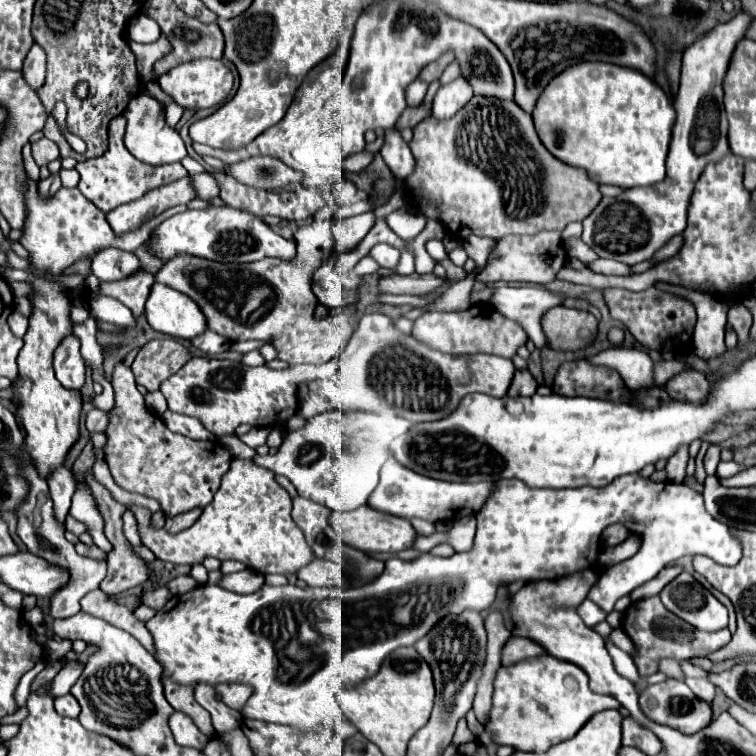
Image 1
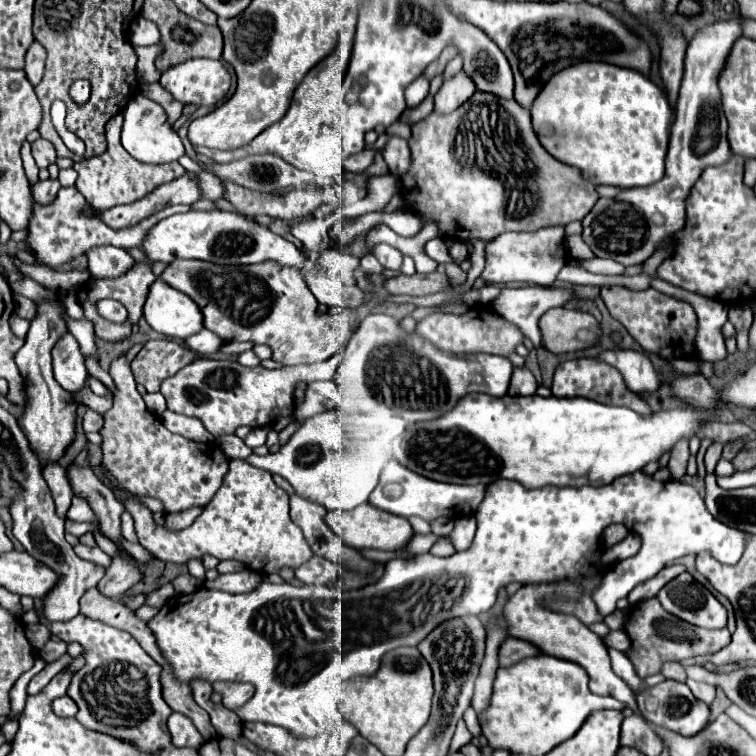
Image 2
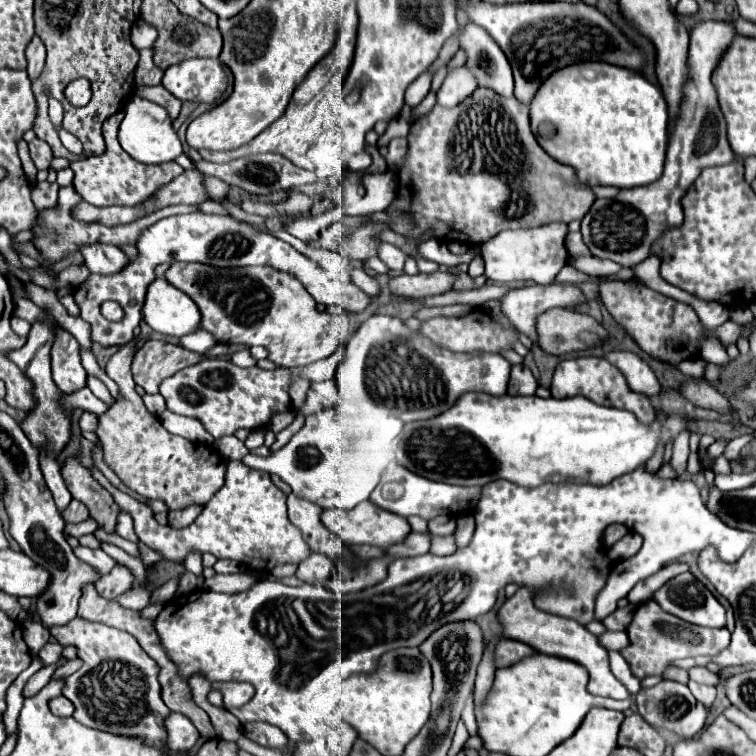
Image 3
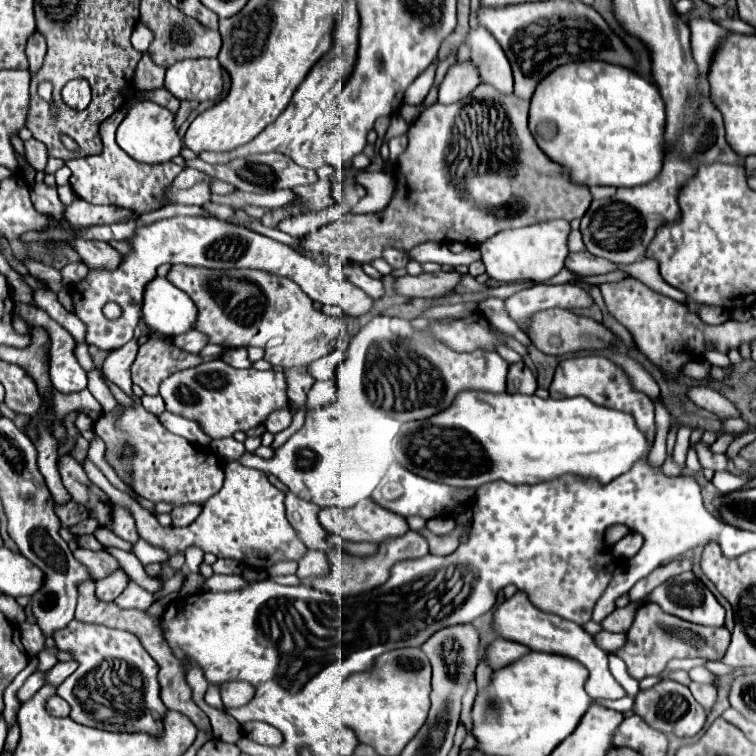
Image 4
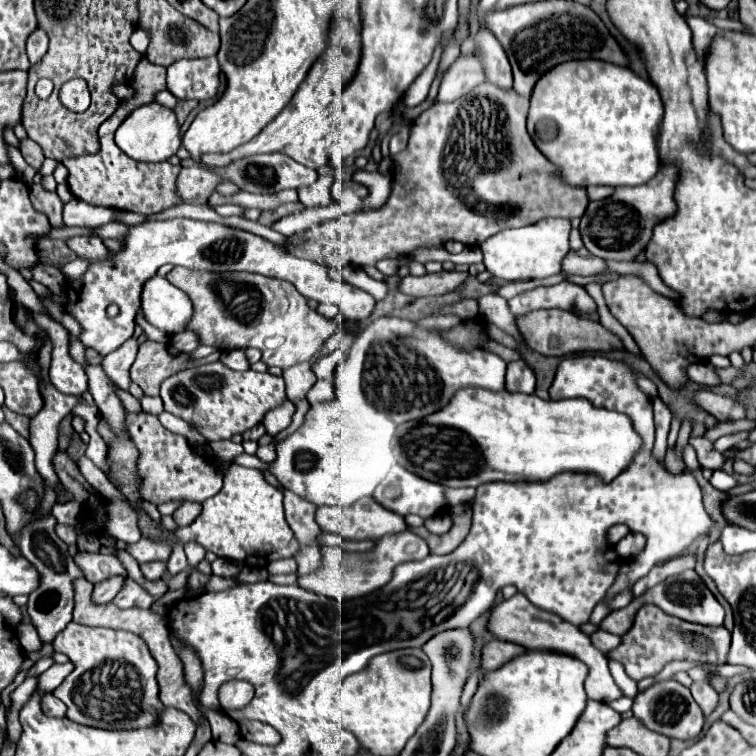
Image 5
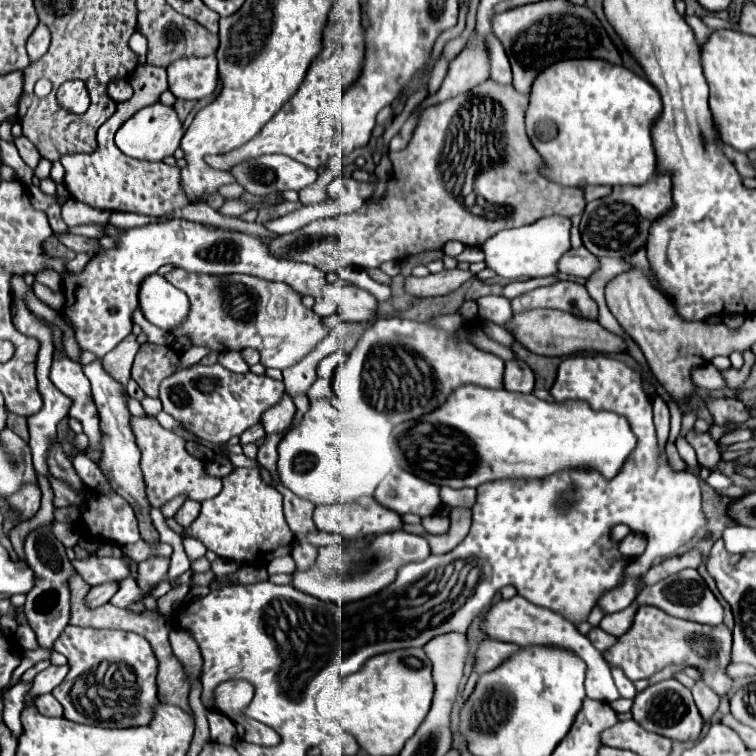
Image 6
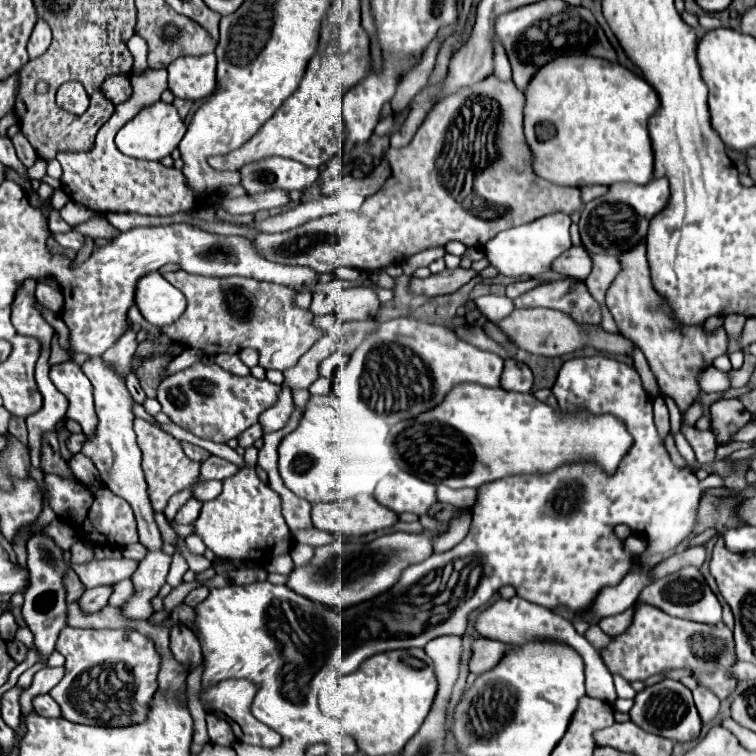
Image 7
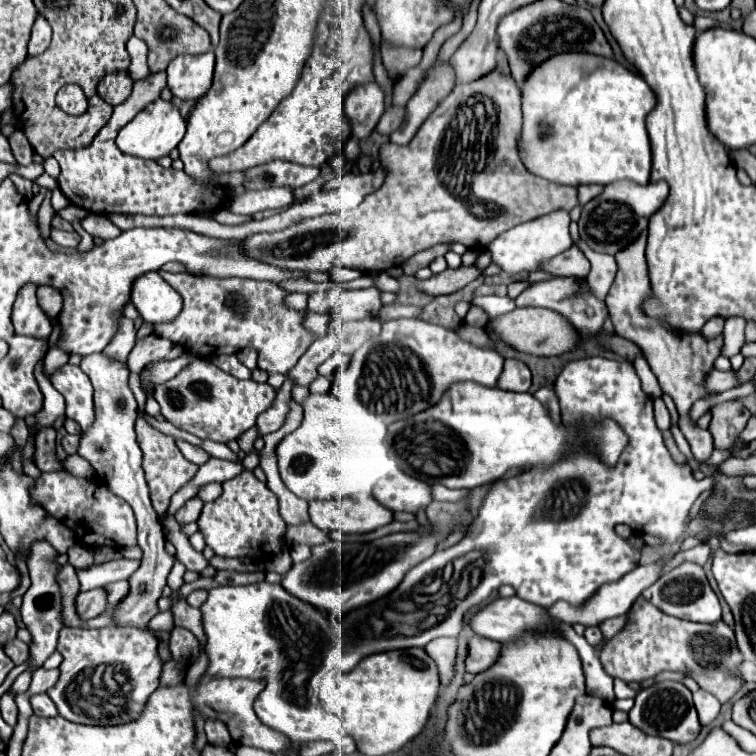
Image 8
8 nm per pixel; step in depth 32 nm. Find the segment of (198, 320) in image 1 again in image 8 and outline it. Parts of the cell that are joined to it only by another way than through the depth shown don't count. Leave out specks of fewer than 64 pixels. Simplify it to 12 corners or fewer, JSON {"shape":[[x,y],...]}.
{"shape":[[158,272],[134,282],[132,304],[150,324],[172,322],[184,308]]}

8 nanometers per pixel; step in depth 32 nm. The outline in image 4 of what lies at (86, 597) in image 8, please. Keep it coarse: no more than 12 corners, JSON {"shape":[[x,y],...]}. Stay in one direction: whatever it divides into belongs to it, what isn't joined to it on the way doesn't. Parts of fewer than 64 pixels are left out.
{"shape":[[118,568],[96,582],[96,596],[112,602],[126,590],[128,574]]}

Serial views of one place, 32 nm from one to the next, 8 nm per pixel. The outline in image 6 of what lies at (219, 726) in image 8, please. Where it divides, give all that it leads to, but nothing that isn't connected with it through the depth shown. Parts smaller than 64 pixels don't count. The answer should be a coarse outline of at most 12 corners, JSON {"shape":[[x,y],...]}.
{"shape":[[208,710],[212,740],[234,744],[236,726],[228,716]]}

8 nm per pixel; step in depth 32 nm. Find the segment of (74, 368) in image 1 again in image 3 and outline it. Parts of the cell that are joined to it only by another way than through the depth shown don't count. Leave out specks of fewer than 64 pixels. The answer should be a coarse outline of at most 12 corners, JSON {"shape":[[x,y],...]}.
{"shape":[[60,330],[52,378],[62,392],[86,386],[76,338]]}

